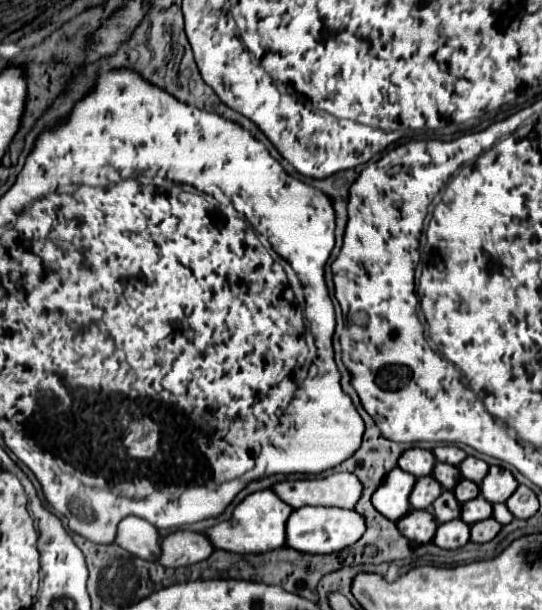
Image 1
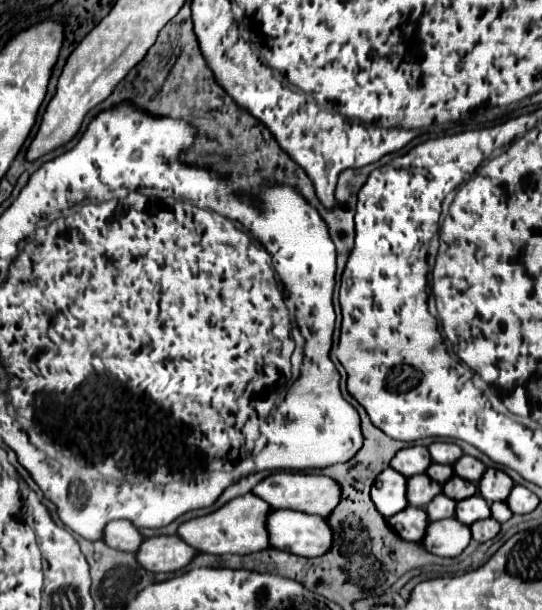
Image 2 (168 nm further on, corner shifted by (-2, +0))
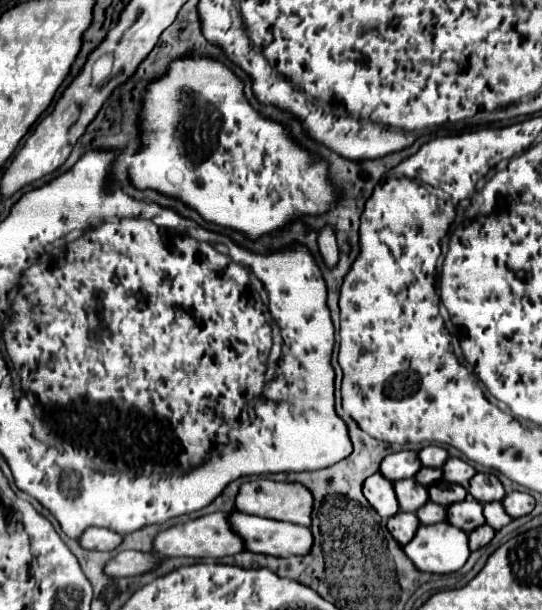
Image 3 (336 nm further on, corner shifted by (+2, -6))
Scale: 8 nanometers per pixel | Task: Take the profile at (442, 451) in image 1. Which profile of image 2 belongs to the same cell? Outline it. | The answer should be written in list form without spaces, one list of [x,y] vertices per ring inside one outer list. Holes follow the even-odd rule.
[[[432,442],[428,446],[428,450],[430,450],[430,456],[434,462],[444,462],[444,464],[454,464],[462,456],[460,446],[452,444],[452,442]]]

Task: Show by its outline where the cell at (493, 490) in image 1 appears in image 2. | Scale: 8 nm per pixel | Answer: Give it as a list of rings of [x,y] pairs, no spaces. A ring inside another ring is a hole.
[[[488,468],[478,482],[478,492],[488,504],[492,504],[498,500],[498,496],[508,498],[512,486],[514,486],[514,482],[506,472],[496,470],[496,468]]]

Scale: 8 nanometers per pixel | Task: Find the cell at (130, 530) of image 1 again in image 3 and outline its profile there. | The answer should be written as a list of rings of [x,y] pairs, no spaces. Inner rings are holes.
[[[88,528],[80,536],[80,544],[88,550],[98,550],[98,552],[112,552],[122,544],[122,536],[118,532],[112,532],[108,528]]]

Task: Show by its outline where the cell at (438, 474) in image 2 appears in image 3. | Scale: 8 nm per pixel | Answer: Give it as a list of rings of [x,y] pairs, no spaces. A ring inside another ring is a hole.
[[[420,468],[420,472],[414,478],[416,480],[432,480],[432,482],[420,482],[420,484],[424,484],[428,488],[428,486],[432,486],[434,482],[438,482],[442,478],[442,470],[436,470],[436,468]]]

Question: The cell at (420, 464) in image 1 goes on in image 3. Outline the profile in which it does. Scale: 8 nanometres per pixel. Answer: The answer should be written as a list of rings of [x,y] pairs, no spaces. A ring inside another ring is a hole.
[[[402,450],[402,452],[390,454],[380,464],[380,472],[392,482],[402,480],[402,478],[414,478],[420,468],[422,468],[420,458],[412,450]]]

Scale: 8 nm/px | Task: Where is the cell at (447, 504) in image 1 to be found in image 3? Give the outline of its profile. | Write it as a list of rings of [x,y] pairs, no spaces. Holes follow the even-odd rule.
[[[428,502],[424,504],[424,508],[420,508],[420,512],[416,512],[416,516],[422,524],[438,524],[446,520],[446,508],[436,502]]]

